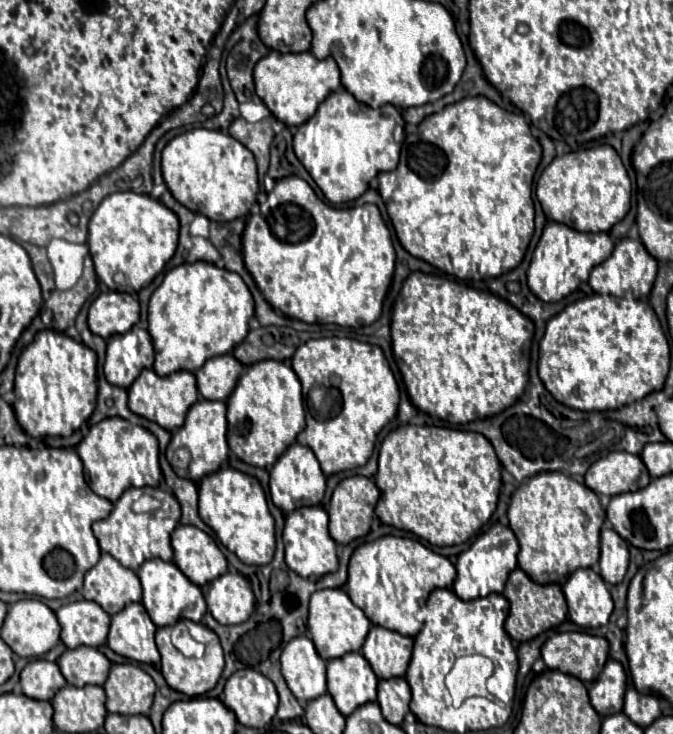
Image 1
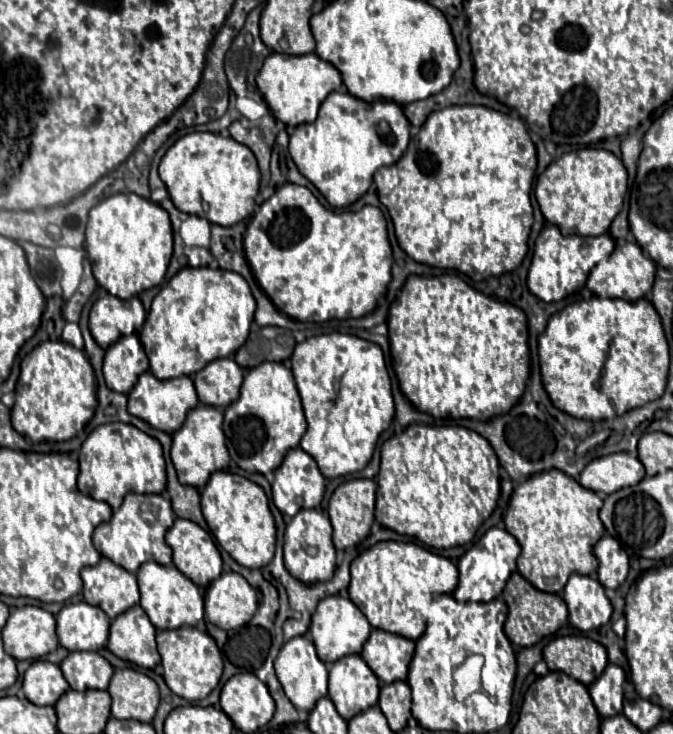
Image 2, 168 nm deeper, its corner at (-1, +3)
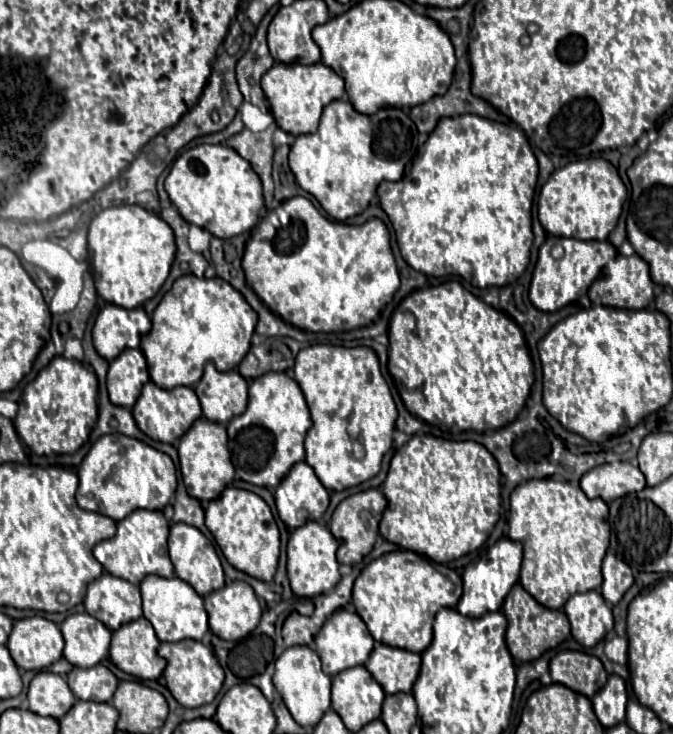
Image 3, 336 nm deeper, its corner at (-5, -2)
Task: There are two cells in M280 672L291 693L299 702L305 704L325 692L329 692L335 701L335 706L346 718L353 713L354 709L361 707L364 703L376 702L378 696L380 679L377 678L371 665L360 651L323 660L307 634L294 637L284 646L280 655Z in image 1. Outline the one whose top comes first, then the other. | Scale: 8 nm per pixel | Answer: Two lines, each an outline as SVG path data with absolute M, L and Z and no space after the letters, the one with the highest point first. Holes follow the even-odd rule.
M307 634L294 637L284 646L280 655L280 672L291 693L303 704L327 692L326 660L317 653L313 641Z
M360 651L326 660L327 692L344 717L364 703L376 702L378 681Z

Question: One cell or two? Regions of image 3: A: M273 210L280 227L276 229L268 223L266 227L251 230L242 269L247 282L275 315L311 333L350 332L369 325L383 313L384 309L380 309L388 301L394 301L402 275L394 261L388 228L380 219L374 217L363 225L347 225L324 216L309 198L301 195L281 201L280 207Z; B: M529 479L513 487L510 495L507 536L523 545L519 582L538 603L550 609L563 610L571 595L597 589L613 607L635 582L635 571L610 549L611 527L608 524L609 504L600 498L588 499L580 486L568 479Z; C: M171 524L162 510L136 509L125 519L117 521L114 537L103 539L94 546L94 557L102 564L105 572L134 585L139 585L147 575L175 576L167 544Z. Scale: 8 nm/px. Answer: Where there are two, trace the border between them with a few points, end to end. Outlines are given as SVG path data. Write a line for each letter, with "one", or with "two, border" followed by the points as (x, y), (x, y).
A: one
B: two, border (610, 549), (604, 554), (601, 562), (600, 572), (602, 579), (599, 589)
C: one

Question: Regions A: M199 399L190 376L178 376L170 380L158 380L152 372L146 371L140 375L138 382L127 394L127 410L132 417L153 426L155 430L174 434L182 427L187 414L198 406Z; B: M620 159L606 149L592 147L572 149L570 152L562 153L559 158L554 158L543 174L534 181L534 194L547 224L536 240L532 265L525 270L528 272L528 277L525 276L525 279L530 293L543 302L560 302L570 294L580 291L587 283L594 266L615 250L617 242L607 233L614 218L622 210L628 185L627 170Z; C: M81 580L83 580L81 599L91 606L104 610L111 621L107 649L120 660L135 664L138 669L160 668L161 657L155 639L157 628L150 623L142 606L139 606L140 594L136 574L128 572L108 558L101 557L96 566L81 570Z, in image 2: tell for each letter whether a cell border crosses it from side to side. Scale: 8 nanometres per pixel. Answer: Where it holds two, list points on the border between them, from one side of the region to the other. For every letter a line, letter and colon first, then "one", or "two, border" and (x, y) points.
A: one
B: two, border (547, 223), (552, 223), (565, 234), (597, 235), (606, 233)
C: two, border (138, 605), (131, 605), (111, 621)

